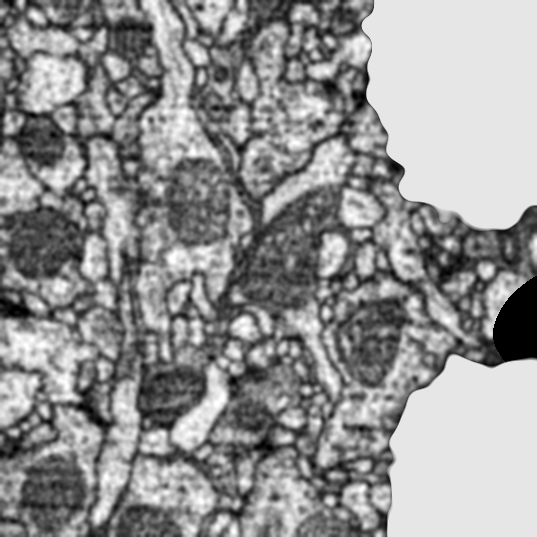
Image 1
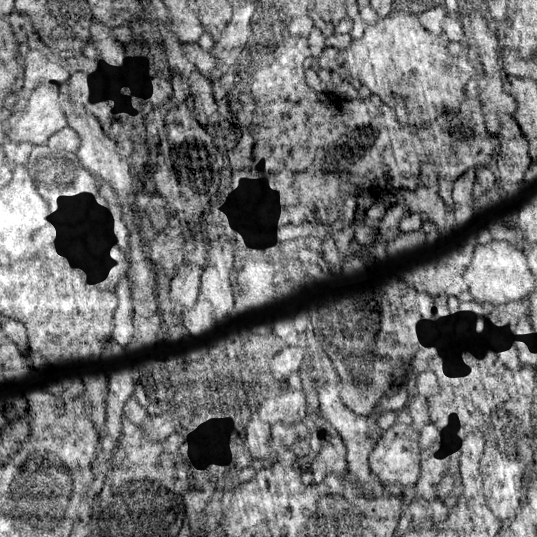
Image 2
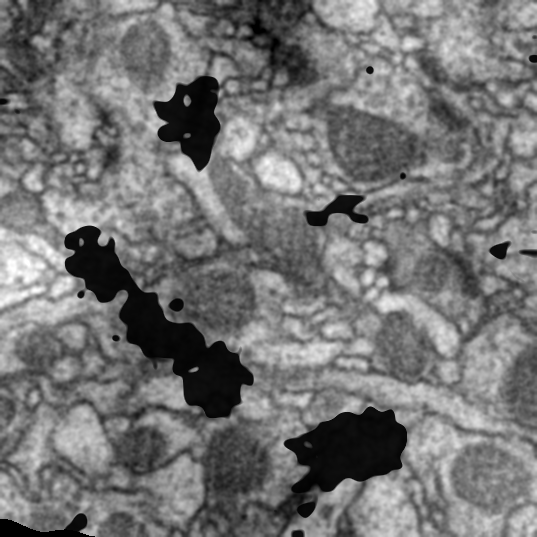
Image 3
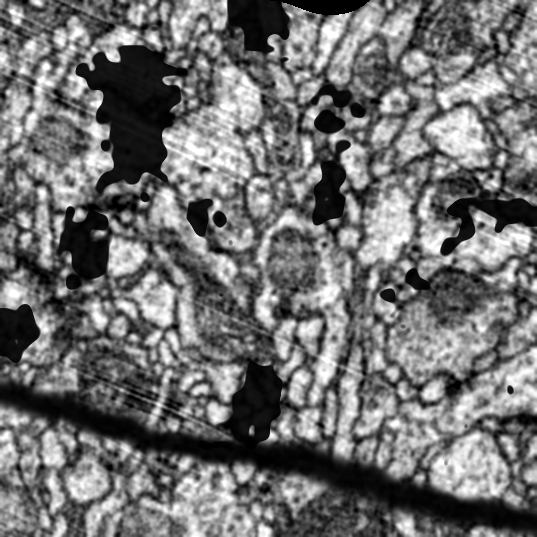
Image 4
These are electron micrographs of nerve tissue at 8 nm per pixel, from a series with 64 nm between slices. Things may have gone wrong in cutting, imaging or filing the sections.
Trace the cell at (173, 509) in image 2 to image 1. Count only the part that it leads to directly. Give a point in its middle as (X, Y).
(156, 526)

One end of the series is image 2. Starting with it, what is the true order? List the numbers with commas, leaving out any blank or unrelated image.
2, 4, 3, 1

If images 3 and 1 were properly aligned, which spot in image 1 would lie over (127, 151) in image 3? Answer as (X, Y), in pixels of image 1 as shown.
(338, 102)

